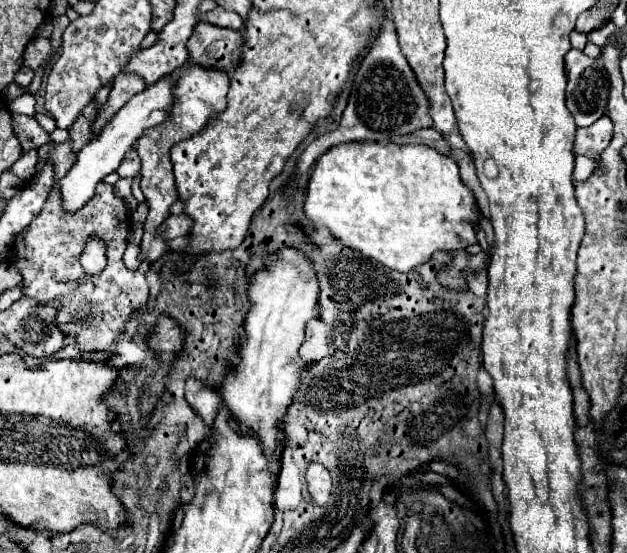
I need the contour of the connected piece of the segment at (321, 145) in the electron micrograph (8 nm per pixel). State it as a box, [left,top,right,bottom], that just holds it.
[296,19,432,171]

